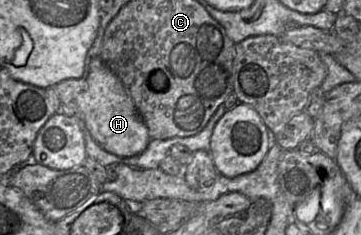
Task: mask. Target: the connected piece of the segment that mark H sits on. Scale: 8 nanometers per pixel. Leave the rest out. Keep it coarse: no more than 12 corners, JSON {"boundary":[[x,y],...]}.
{"boundary":[[100,56],[74,101],[109,152],[151,140],[129,92]]}

